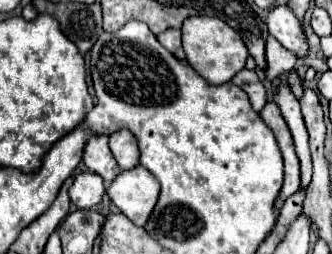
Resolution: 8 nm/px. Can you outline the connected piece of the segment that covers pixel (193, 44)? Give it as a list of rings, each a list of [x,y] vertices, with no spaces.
[[[196,16],[186,20],[182,26],[182,44],[188,64],[208,82],[208,84],[224,84],[232,80],[234,74],[238,74],[244,68],[248,50],[238,36],[224,20],[220,18],[208,18],[208,16]]]

